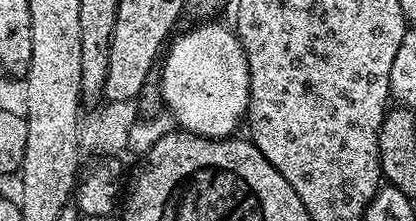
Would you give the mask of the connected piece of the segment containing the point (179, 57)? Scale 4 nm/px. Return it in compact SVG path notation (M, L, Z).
M199 25L196 29L191 29L188 33L183 33L179 38L176 36L174 40L170 42L169 48L166 50L165 56L161 61L161 69L163 65L163 101L171 108L171 113L175 116L175 121L180 130L196 133L199 137L210 137L212 139L222 139L230 137L236 132L235 129L247 116L247 105L251 101L251 72L249 71L249 63L247 62L247 56L243 53L243 47L239 44L239 38L234 28L228 27L227 29L223 25Z

